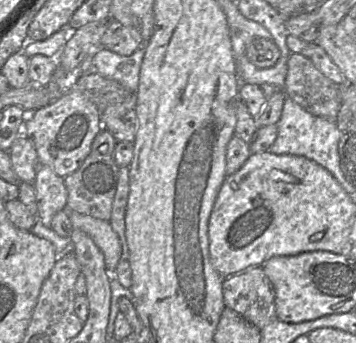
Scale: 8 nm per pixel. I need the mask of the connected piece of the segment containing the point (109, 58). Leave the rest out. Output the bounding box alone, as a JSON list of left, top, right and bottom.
[93,48,144,94]

